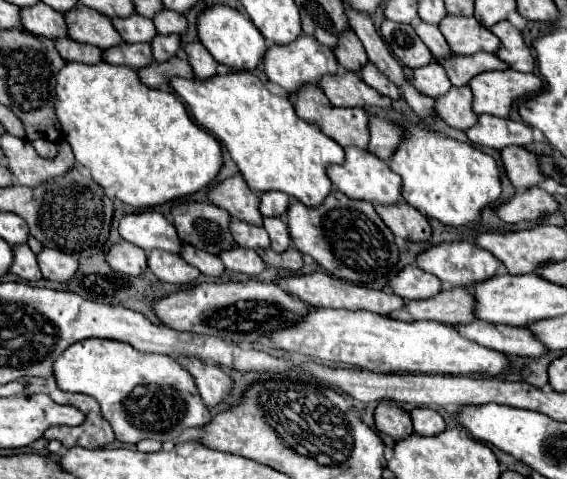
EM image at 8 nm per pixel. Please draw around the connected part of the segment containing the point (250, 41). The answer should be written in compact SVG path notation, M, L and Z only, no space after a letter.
M213 4L203 8L203 12L197 16L197 34L201 44L211 52L211 56L231 70L253 70L267 48L265 38L261 38L261 32L249 22L249 18L225 4Z

